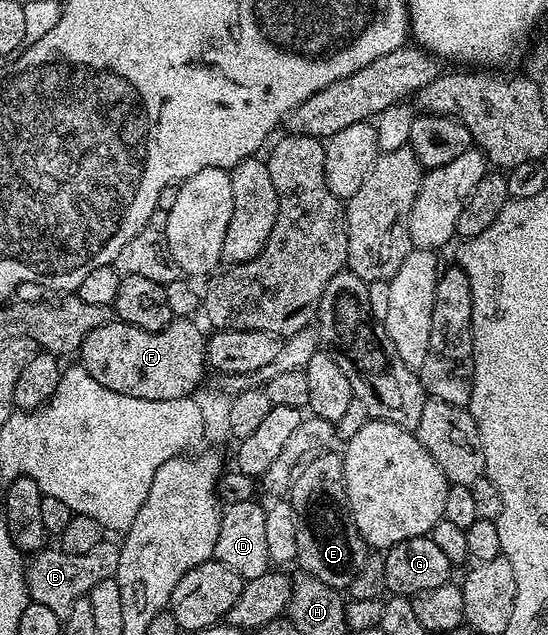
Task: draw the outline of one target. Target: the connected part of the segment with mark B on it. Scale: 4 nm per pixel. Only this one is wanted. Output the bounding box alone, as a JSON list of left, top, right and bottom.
[26,539,120,619]

